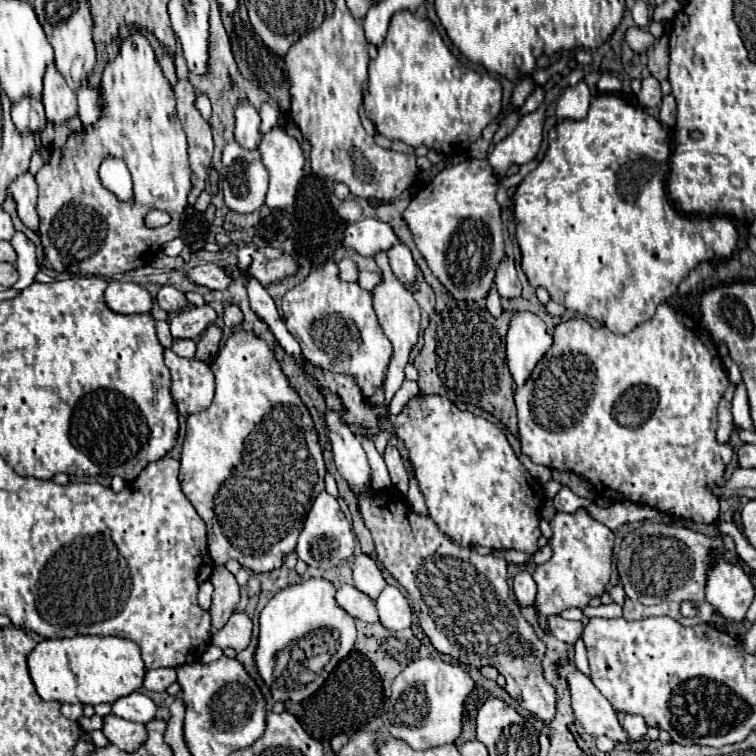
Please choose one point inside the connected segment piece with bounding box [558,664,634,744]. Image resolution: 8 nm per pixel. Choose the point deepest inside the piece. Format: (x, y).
(592, 710)

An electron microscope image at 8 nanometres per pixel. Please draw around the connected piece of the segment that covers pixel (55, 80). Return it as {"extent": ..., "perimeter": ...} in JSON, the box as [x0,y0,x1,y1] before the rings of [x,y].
{"extent":[42,64,76,124],"perimeter":[[[50,64],[44,74],[42,102],[46,108],[48,122],[62,124],[68,118],[76,116],[76,92],[68,88],[66,80],[62,78],[54,64]]]}

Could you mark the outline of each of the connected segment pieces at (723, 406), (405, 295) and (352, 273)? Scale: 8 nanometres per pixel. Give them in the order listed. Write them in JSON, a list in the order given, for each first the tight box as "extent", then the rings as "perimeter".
[{"extent":[716,382,736,442],"perimeter":[[[730,382],[728,388],[726,388],[726,394],[722,396],[722,402],[720,402],[720,406],[718,406],[718,430],[716,430],[718,442],[730,440],[730,434],[732,434],[732,430],[734,430],[732,412],[730,412],[730,402],[732,402],[734,388],[736,388],[736,386]]]},{"extent":[372,250,420,410],"perimeter":[[[378,250],[378,254],[374,254],[374,260],[378,264],[378,268],[382,270],[384,274],[384,282],[382,286],[374,286],[372,288],[372,296],[374,296],[374,310],[376,310],[376,316],[378,316],[378,322],[384,330],[384,334],[388,336],[388,340],[392,342],[394,346],[394,356],[392,356],[392,362],[390,362],[390,368],[388,368],[388,374],[386,374],[386,382],[384,382],[384,408],[388,410],[390,408],[390,402],[394,398],[394,394],[400,390],[402,382],[406,380],[406,374],[404,374],[404,368],[406,364],[410,362],[410,352],[412,348],[416,346],[418,342],[418,332],[420,332],[420,306],[418,302],[414,300],[414,296],[404,288],[400,286],[398,278],[394,278],[392,270],[390,270],[390,264],[388,264],[388,256],[384,250]]]},{"extent":[340,256,360,282],"perimeter":[[[344,256],[340,260],[340,278],[344,278],[346,282],[356,282],[358,280],[358,274],[360,274],[358,264],[350,256]]]}]

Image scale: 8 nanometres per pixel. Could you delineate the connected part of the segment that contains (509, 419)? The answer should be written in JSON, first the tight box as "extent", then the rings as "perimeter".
{"extent":[375,190,518,434],"perimeter":[[[407,190],[399,196],[394,203],[381,203],[375,207],[377,217],[383,222],[390,222],[399,240],[404,240],[406,246],[414,252],[414,260],[420,266],[426,282],[432,286],[436,294],[436,314],[430,320],[430,326],[424,330],[424,348],[414,360],[414,366],[420,374],[418,386],[422,394],[436,394],[446,396],[448,400],[460,404],[472,404],[478,406],[490,414],[494,414],[498,420],[502,420],[512,434],[518,432],[516,428],[516,406],[514,406],[514,390],[512,390],[512,378],[510,370],[506,366],[506,330],[510,322],[510,312],[504,310],[500,318],[494,318],[484,306],[480,310],[474,306],[474,302],[458,302],[450,296],[446,286],[434,278],[432,270],[426,266],[426,260],[422,258],[420,250],[414,246],[414,238],[402,218],[404,208],[410,204],[413,194]]]}

